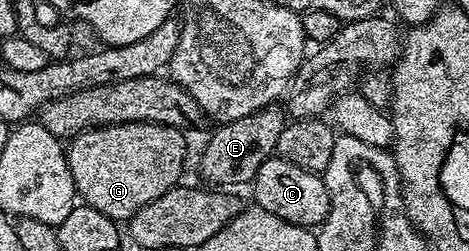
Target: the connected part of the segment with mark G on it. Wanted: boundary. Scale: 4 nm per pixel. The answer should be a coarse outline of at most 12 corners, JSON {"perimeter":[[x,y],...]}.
{"perimeter":[[89,128],[66,161],[81,203],[129,222],[179,183],[181,128]]}

